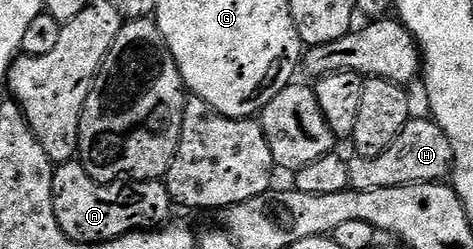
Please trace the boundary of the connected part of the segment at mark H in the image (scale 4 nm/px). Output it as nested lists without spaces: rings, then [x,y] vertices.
[[[416,115],[409,119],[406,127],[402,127],[398,139],[394,139],[394,143],[390,143],[390,147],[386,147],[386,151],[382,151],[382,155],[374,155],[373,157],[353,156],[354,159],[351,158],[348,161],[351,188],[358,191],[378,191],[382,187],[402,187],[403,185],[430,183],[431,181],[443,182],[452,172],[450,139],[446,139],[446,131],[442,131],[440,125],[427,116],[424,117]]]

